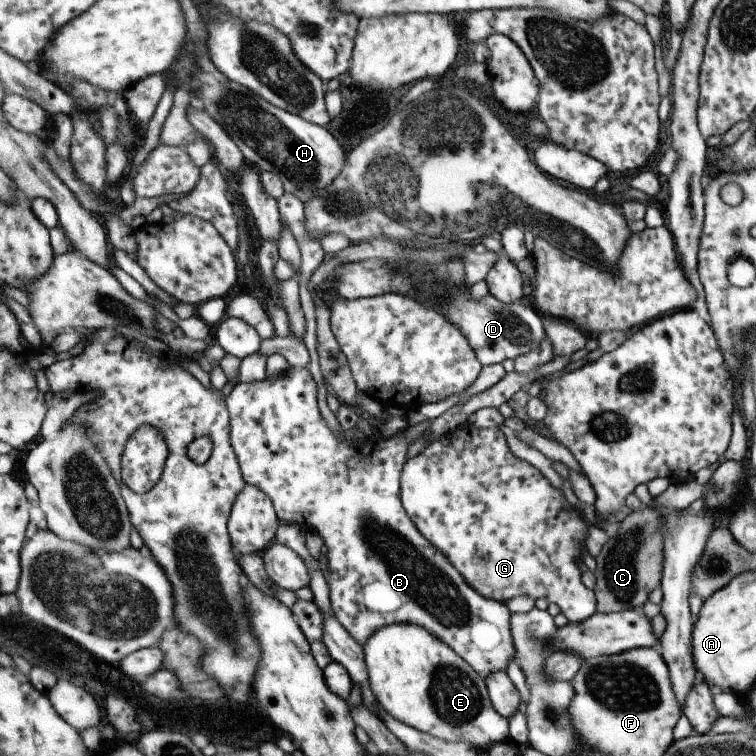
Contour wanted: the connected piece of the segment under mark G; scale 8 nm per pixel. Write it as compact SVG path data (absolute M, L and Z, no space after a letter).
M472 425L456 427L453 430L447 431L439 440L435 440L433 444L425 446L422 452L410 458L403 468L402 472L402 501L406 507L407 514L415 526L419 527L423 536L437 547L439 552L443 552L449 562L461 571L463 578L475 587L475 590L485 595L485 598L498 600L499 602L509 602L511 598L517 596L531 596L531 598L545 598L548 604L557 604L560 607L562 614L569 622L582 622L586 618L591 617L597 608L595 608L595 598L593 592L587 586L583 586L579 582L579 570L575 566L575 558L582 558L582 550L585 549L585 524L581 522L581 513L574 506L569 504L563 495L561 489L555 488L543 474L539 468L535 468L533 464L517 458L513 454L513 450L509 448L509 442L503 434L503 430L499 428L477 428Z

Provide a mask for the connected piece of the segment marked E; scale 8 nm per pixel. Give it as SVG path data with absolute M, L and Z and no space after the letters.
M393 624L377 630L364 646L369 668L369 682L382 707L397 720L421 732L432 734L447 742L468 742L486 752L494 744L509 741L509 719L495 710L484 679L470 662L463 660L452 646L433 636L427 628L417 624Z

